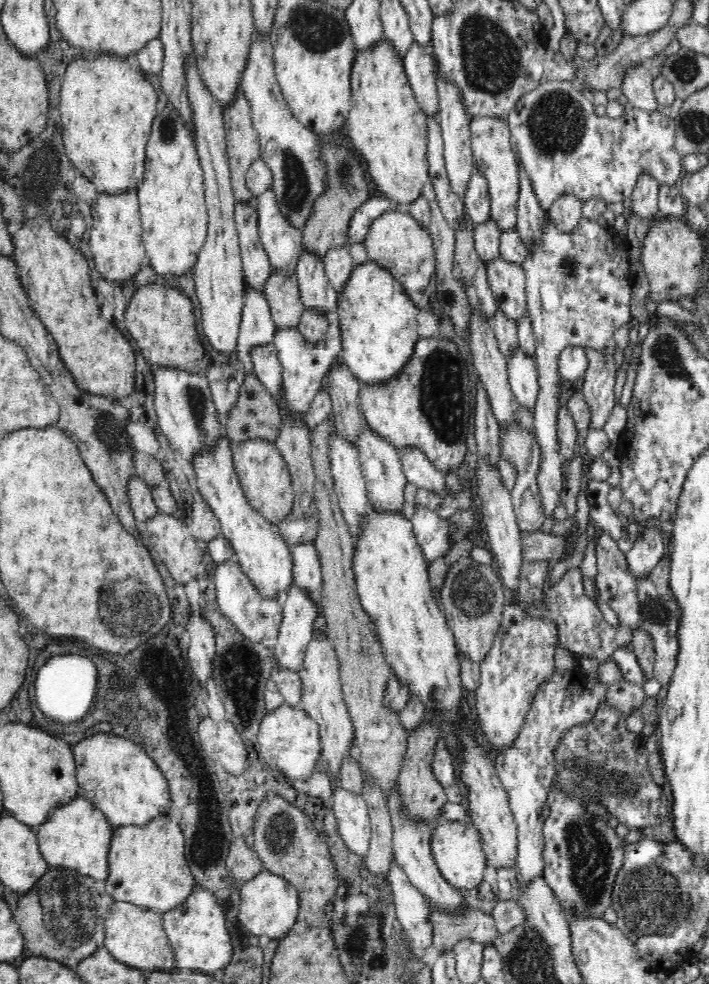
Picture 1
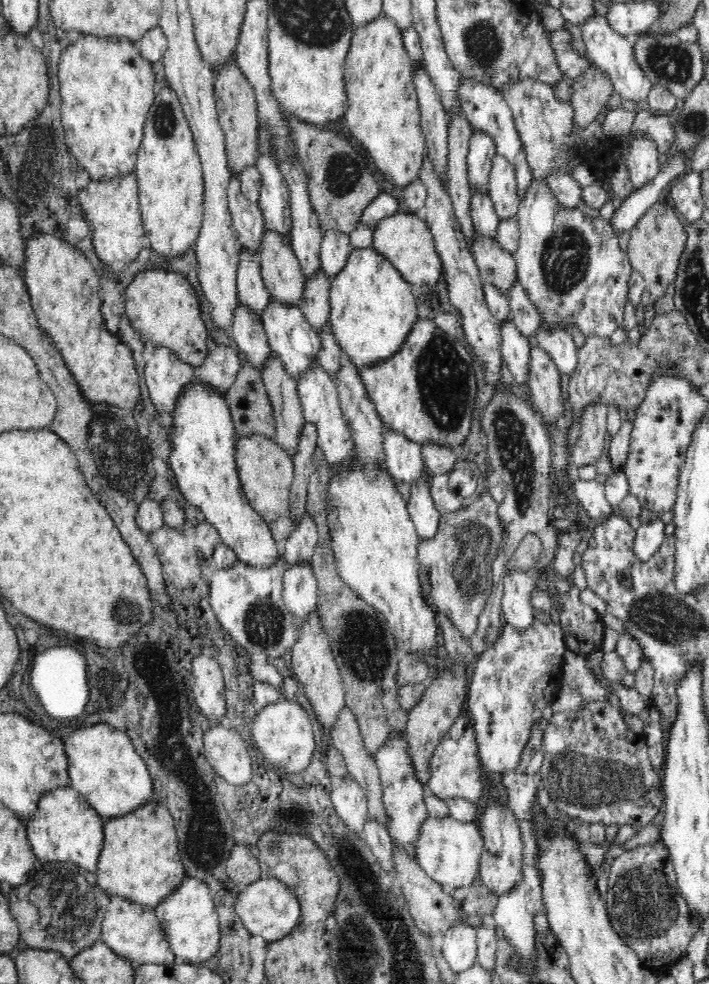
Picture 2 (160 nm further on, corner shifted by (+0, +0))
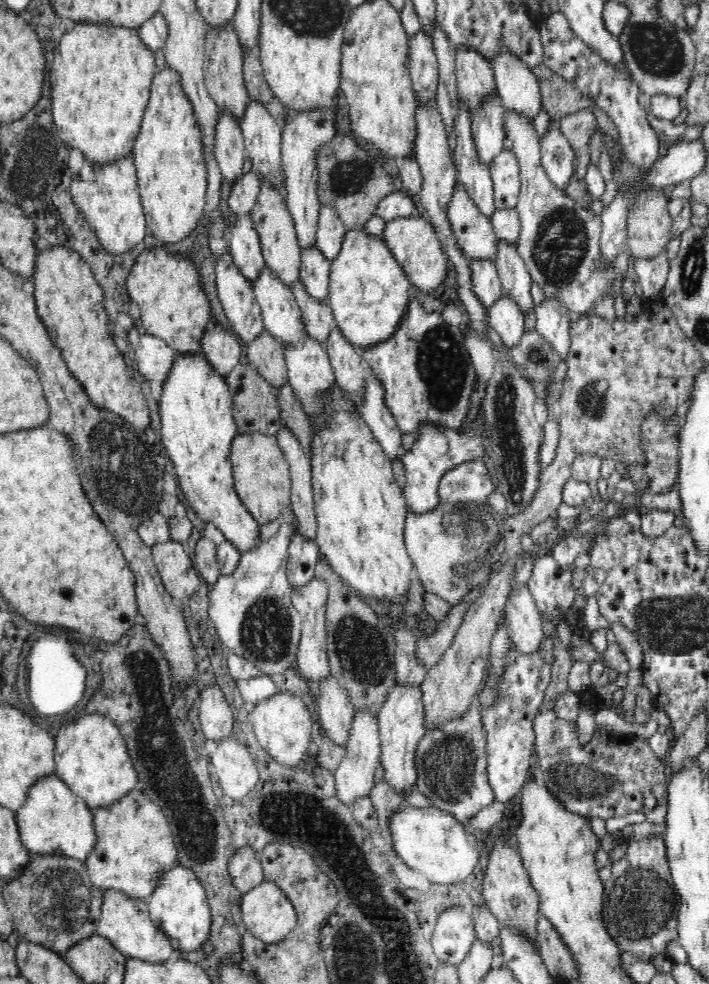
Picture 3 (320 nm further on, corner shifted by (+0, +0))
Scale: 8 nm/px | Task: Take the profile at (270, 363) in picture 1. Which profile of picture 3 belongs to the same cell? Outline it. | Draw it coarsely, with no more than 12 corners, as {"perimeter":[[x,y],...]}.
{"perimeter":[[230,252],[216,262],[219,301],[237,337],[265,328],[252,281]]}

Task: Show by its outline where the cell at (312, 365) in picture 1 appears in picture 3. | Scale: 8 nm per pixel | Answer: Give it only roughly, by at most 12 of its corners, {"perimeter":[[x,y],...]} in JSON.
{"perimeter":[[265,266],[252,284],[265,329],[284,346],[307,330],[291,287]]}

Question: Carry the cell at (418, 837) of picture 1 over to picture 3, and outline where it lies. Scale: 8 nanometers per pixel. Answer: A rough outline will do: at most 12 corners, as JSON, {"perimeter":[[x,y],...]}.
{"perimeter":[[394,684],[376,715],[386,780],[417,779],[422,689]]}

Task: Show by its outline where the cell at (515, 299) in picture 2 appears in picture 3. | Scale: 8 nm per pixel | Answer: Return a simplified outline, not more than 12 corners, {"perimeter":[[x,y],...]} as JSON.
{"perimeter":[[497,239],[498,271],[503,292],[533,310],[532,277],[518,244]]}

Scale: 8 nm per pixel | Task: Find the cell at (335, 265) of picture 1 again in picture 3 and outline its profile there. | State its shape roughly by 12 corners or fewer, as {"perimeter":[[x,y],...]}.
{"perimeter":[[321,204],[315,245],[327,260],[339,256],[346,227]]}

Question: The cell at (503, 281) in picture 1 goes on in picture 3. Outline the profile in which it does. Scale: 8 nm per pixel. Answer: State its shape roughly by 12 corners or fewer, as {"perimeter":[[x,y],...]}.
{"perimeter":[[460,182],[446,216],[470,257],[497,259],[491,217],[478,210]]}

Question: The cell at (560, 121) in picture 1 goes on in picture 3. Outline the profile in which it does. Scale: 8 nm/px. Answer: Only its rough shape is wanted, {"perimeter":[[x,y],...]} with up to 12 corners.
{"perimeter":[[498,54],[491,65],[506,110],[533,124],[543,107],[536,75],[522,59]]}

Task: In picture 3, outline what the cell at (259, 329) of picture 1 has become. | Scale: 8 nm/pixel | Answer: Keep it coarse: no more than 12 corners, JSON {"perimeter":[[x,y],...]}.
{"perimeter":[[250,212],[236,217],[229,252],[253,284],[266,265]]}

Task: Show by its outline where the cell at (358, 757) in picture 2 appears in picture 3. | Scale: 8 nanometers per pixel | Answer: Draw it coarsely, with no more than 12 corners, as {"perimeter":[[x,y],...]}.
{"perimeter":[[331,674],[314,697],[322,731],[349,742],[354,706]]}

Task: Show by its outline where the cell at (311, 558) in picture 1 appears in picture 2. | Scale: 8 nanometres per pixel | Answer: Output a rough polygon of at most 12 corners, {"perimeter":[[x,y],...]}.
{"perimeter":[[306,512],[286,539],[287,568],[311,560],[317,524]]}

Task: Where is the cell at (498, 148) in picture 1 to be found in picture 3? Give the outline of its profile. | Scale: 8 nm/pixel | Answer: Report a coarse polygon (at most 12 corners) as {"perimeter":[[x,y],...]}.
{"perimeter":[[510,148],[489,165],[495,208],[515,208],[520,164]]}

